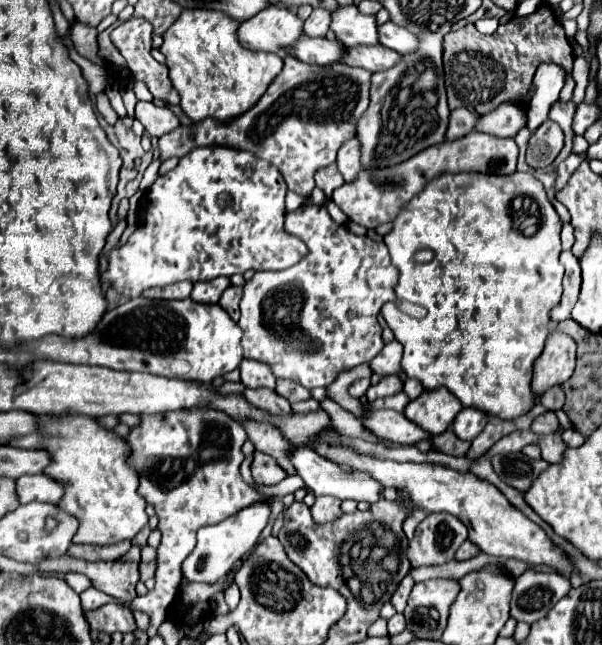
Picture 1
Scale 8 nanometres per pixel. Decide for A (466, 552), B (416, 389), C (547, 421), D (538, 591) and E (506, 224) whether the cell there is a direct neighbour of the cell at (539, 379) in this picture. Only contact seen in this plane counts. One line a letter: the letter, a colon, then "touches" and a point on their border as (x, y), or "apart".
A: apart
B: apart
C: apart
D: apart
E: touches (534, 363)

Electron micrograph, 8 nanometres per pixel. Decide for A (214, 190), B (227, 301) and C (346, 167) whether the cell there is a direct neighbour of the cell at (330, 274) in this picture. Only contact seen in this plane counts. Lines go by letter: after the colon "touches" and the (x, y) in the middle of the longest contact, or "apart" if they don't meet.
A: touches (294, 236)
B: touches (239, 304)
C: apart

